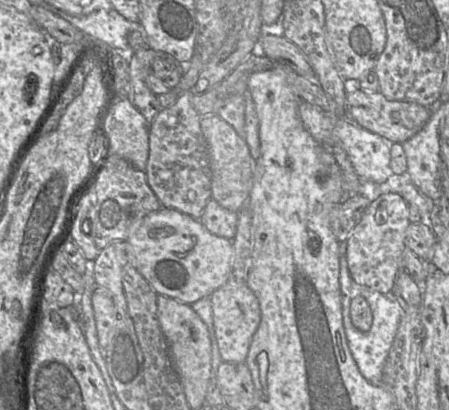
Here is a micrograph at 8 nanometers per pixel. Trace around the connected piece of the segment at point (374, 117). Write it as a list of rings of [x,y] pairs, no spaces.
[[[359,87],[346,93],[346,117],[389,142],[403,143],[416,134],[429,120],[431,108],[416,102],[389,100],[381,92],[366,92]]]

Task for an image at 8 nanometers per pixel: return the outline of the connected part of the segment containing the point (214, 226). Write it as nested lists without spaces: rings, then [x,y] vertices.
[[[210,198],[199,220],[209,232],[232,240],[237,231],[238,212],[230,211]]]

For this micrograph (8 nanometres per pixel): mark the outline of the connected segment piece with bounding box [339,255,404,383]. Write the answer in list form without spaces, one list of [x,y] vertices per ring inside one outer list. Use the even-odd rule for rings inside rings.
[[[341,255],[339,259],[339,284],[342,296],[343,326],[351,354],[365,379],[371,383],[381,383],[383,367],[404,311],[391,294],[383,294],[369,287],[356,284],[350,276],[344,255]],[[358,295],[366,299],[372,312],[372,325],[368,331],[357,329],[350,318],[351,300]]]

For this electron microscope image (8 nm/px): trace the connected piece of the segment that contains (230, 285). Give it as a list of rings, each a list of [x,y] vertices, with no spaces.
[[[230,277],[229,280],[210,295],[214,331],[219,352],[224,362],[245,362],[254,333],[260,320],[260,303],[246,282]]]

